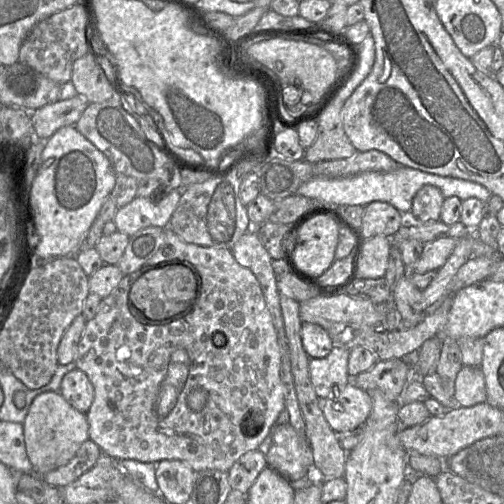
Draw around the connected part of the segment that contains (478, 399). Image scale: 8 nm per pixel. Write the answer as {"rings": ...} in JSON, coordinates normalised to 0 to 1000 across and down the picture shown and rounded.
{"rings":[[[919,726],[911,734],[901,794],[915,808],[937,808],[966,796],[962,750],[952,728]]]}

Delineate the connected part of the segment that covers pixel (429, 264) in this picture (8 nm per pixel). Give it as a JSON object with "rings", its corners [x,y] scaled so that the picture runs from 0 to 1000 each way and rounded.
{"rings":[[[873,468],[839,484],[831,514],[813,530],[813,542],[843,542],[871,536],[895,506],[905,484],[905,474]]]}

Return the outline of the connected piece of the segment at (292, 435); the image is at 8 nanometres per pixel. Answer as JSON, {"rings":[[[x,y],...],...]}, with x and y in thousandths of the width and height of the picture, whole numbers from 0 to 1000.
{"rings":[[[575,839],[546,843],[528,913],[532,925],[575,956],[603,948],[621,929],[621,897],[607,865],[593,863]]]}

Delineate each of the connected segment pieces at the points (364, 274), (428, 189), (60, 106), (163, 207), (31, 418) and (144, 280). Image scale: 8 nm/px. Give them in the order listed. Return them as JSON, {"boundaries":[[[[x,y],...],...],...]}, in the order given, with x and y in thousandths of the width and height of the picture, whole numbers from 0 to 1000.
{"boundaries":[[[[746,466],[722,474],[708,512],[708,550],[744,554],[762,550],[774,496],[774,474]]],[[[859,367],[839,369],[821,389],[810,438],[839,444],[873,437],[881,391],[871,373]]],[[[155,187],[73,216],[62,234],[73,272],[95,276],[119,254],[149,248],[175,206],[175,200]]],[[[359,373],[339,377],[319,397],[294,391],[268,391],[248,409],[234,413],[224,438],[238,458],[254,468],[296,450],[327,454],[359,391]]],[[[95,776],[75,784],[60,806],[46,845],[54,903],[71,942],[87,942],[133,921],[177,871],[171,821],[143,808],[117,778]]],[[[337,524],[282,544],[262,563],[256,593],[292,633],[319,637],[339,629],[349,633],[375,621],[391,599],[393,581],[391,556],[381,536],[363,526]]]]}

